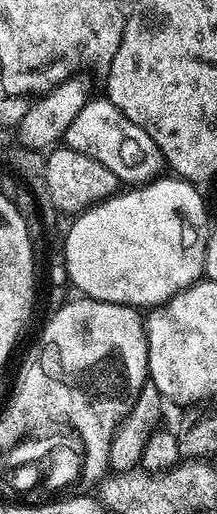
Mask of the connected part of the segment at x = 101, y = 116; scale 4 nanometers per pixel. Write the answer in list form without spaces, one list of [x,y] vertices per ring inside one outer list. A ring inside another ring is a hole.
[[[107,98],[86,100],[83,110],[79,110],[71,126],[67,126],[63,144],[95,158],[95,162],[103,162],[103,166],[107,166],[107,170],[111,170],[111,174],[115,174],[125,186],[148,184],[158,179],[162,175],[161,168],[166,167],[163,154],[159,146],[155,146],[151,134],[135,126],[135,122],[131,122],[131,118],[127,118],[127,114],[119,111]]]

